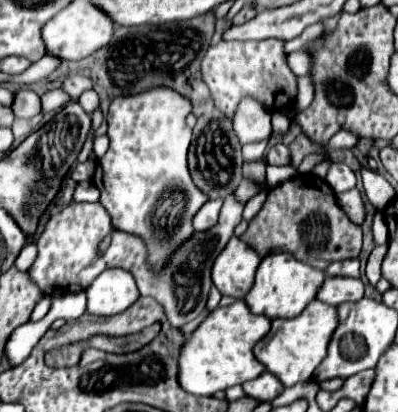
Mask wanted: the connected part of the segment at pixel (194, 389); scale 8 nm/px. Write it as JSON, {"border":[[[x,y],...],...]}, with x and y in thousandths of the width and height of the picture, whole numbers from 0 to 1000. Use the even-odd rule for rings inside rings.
{"border":[[[611,731],[535,750],[455,847],[455,939],[485,959],[545,959],[585,934],[646,920],[671,891],[646,876],[636,842],[676,808],[676,799],[681,774],[666,765],[636,765]]]}

